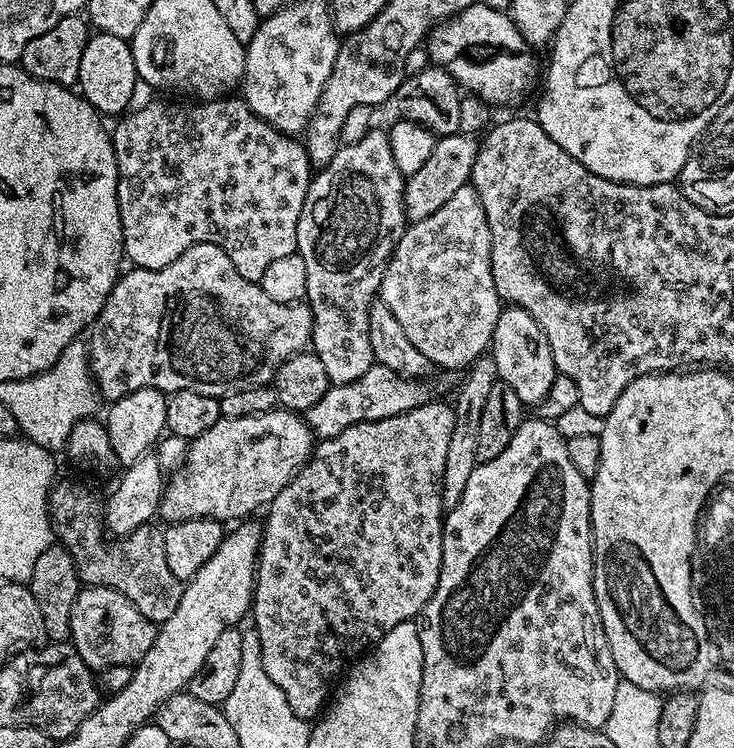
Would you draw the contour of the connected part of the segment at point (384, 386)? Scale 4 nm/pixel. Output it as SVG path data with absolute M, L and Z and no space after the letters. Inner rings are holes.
M373 363L372 368L362 374L362 378L329 387L328 392L322 394L322 399L310 406L306 421L308 429L317 441L329 440L342 434L342 430L350 426L397 416L427 404L429 400L428 388L424 382L407 380L405 376L398 376L392 370L386 370L386 366Z

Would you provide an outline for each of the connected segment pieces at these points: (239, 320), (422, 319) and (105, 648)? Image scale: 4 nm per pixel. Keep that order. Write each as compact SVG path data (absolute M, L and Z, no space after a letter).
M195 244L190 246L170 266L158 270L146 270L133 267L125 271L117 280L112 292L106 298L104 308L96 317L94 327L91 329L92 340L88 344L88 359L92 366L92 379L96 382L96 390L105 401L113 402L128 394L134 394L143 388L153 388L165 394L173 394L178 391L196 391L200 395L222 397L226 394L234 394L238 390L254 390L258 386L269 386L275 381L278 366L286 362L291 356L297 356L299 352L309 347L312 338L312 309L307 303L299 302L293 305L279 304L268 298L263 293L259 283L242 278L238 270L234 270L234 262L226 254L224 248L216 244Z
M466 186L462 190L457 190L439 210L434 210L434 214L430 214L430 218L422 218L421 220L409 223L407 227L405 227L402 238L396 243L396 253L394 256L396 277L392 280L392 288L385 287L383 291L379 293L378 300L379 303L384 304L385 307L390 310L390 314L394 314L394 318L398 320L398 326L402 326L405 329L406 338L410 340L410 346L414 346L414 350L418 350L418 354L426 354L426 358L434 361L437 369L447 366L448 360L444 357L447 352L452 356L460 356L467 350L468 339L472 336L472 328L484 328L484 336L488 338L494 334L495 323L498 322L499 314L502 309L502 301L500 295L496 293L496 287L494 286L491 259L492 243L490 242L490 228L486 222L486 216L482 210L482 204L476 194L476 190L471 186Z
M89 585L83 587L75 598L71 614L70 640L74 642L74 652L82 658L85 665L94 672L101 672L110 665L133 665L139 663L146 651L153 646L157 627L152 621L139 614L124 595L110 587Z

